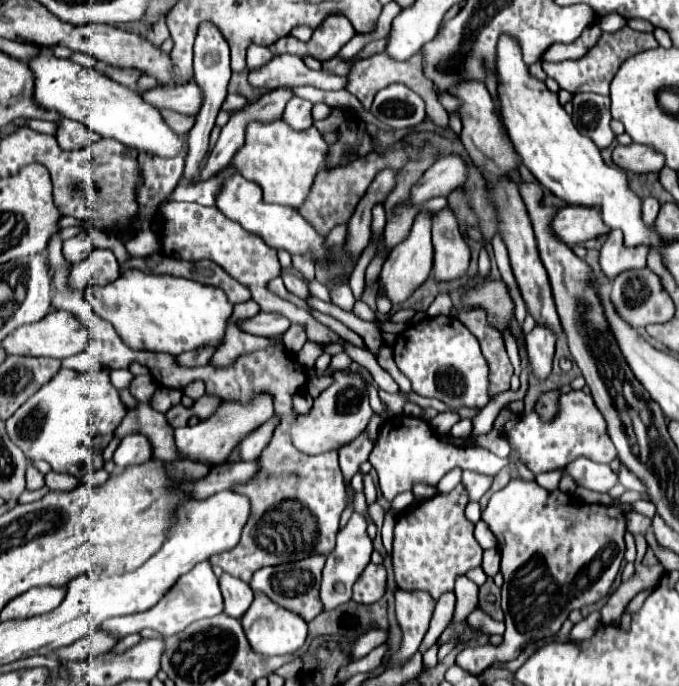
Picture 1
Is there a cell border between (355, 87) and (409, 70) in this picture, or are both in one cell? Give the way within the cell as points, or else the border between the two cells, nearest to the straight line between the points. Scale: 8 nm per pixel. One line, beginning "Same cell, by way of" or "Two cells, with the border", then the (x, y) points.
Same cell, by way of (380, 74)

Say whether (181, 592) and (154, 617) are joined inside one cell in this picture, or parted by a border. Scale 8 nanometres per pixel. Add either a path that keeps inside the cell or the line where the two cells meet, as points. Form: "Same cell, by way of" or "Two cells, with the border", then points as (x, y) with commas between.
Same cell, by way of (171, 610)

